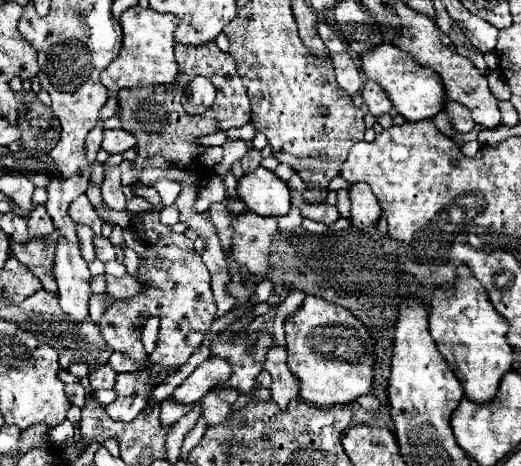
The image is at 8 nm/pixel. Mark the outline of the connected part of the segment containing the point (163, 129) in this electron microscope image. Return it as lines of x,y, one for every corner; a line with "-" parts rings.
216,42
202,44
202,46
176,44
174,54
178,60
180,74
190,76
190,66
194,66
196,74
208,78
214,84
214,88
216,88
214,106
200,116
188,116
184,110
162,110
160,106
156,106
156,100
142,100
142,88
128,88
128,90
118,92
118,100
120,100
118,118
122,122
122,128
128,130
130,134
134,134
138,140
138,148
136,148
138,156
132,164
140,172
140,182
154,184
156,178
170,178
170,180
178,180
182,184
182,192
176,200
176,206
180,210
180,220
186,222
190,230
196,230
198,236
208,242
208,246
202,254
202,262
208,266
208,270
212,274
212,292
214,292
216,306
218,306
216,318
222,318
226,312
230,312
234,308
236,300
232,296
228,296
228,292
226,292
226,284
230,282
230,270
226,266
224,252
218,246
218,234
214,234
214,228
212,228
206,214
196,214
192,210
196,194
206,180
206,174
196,168
196,150
198,150
196,138
218,132
218,130
228,130
234,126
248,124
250,122
250,100
244,92
246,88
244,88
236,68
234,68
234,58
230,58
228,52
222,52
216,46

